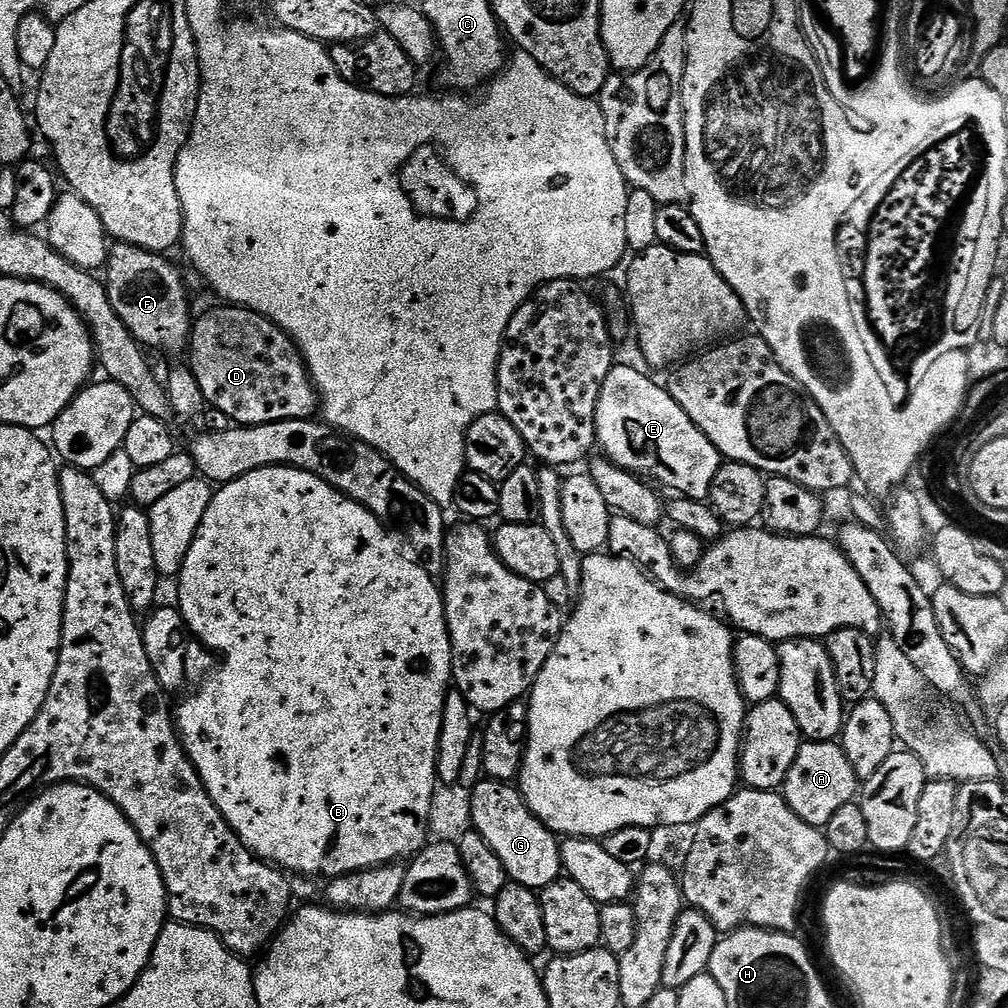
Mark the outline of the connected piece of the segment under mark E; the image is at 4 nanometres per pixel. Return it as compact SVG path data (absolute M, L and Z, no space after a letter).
M617 363L610 370L606 382L600 384L600 397L596 407L596 439L599 447L604 447L603 455L607 459L613 460L627 472L651 478L657 485L665 484L666 487L673 488L673 493L689 496L691 500L707 501L711 497L712 483L722 463L720 452L710 438L687 416L686 410L670 395L667 387L663 383L655 384L647 376L649 373L644 372L639 372L628 364Z

